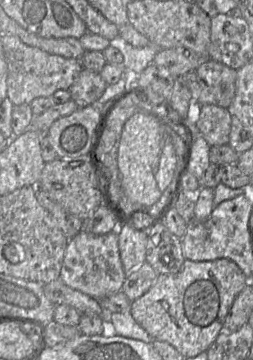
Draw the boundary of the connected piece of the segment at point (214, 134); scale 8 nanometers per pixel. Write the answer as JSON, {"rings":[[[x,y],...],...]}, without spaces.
{"rings":[[[202,105],[196,122],[198,133],[210,146],[228,144],[232,117],[227,108]]]}

